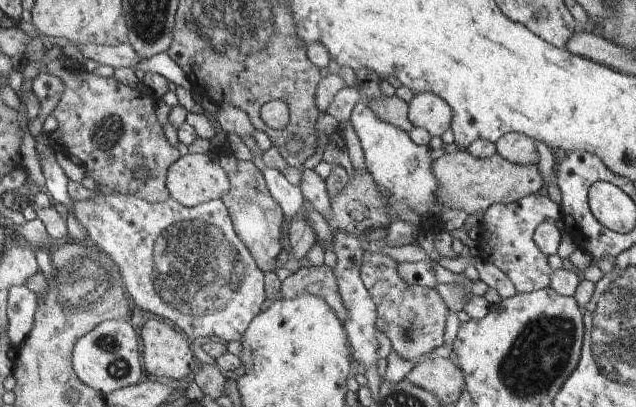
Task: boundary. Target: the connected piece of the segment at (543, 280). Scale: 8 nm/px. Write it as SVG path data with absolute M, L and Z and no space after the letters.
M544 191L534 192L510 203L489 205L479 226L479 255L505 273L518 293L546 288L553 271L546 262L547 257L533 242L532 234L541 221L548 217L557 219L560 215L559 205L552 202Z

